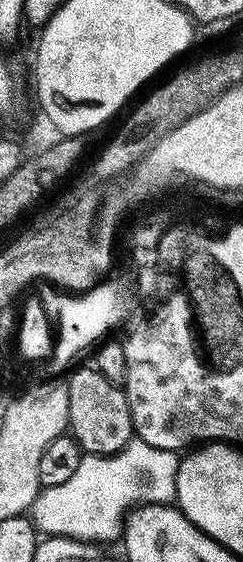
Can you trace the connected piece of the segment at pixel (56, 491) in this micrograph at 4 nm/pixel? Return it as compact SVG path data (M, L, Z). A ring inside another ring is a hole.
M134 437L119 452L114 454L82 453L79 468L63 484L55 484L42 489L31 507L33 525L42 535L58 534L92 540L94 543L113 542L122 537L127 515L138 506L168 506L177 496L176 450L151 448L142 438Z

